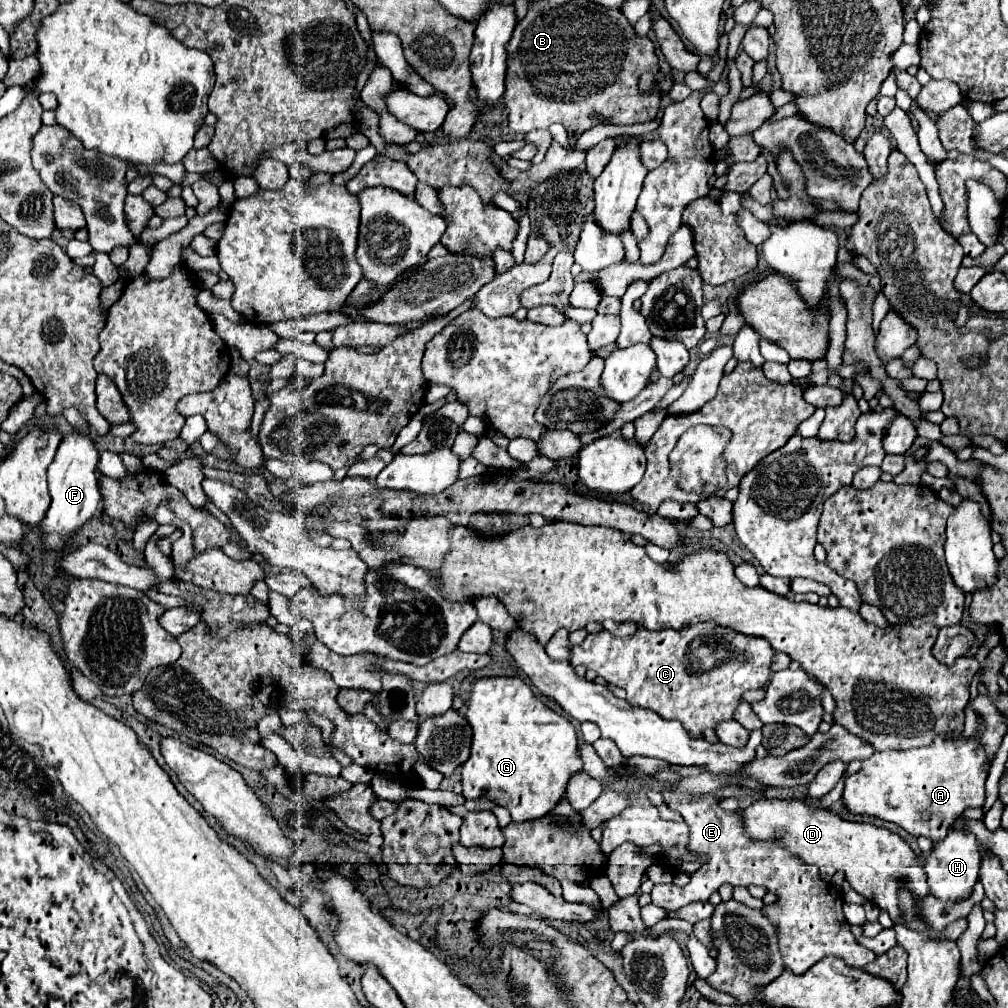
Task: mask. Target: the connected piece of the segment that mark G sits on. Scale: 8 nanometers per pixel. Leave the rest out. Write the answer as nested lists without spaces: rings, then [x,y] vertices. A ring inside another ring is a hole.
[[[482,677],[482,679],[476,679],[470,687],[470,693],[468,693],[468,699],[466,699],[466,721],[470,723],[472,727],[472,747],[470,747],[470,757],[468,761],[462,765],[462,793],[466,799],[478,799],[478,797],[486,797],[490,801],[494,801],[496,805],[502,805],[506,807],[510,813],[512,813],[512,821],[530,821],[530,819],[538,819],[538,817],[544,817],[546,813],[550,813],[556,803],[560,801],[560,797],[564,795],[566,791],[566,783],[568,779],[582,769],[582,759],[578,755],[578,745],[576,745],[576,729],[574,725],[562,717],[560,713],[552,711],[548,705],[544,705],[532,691],[530,687],[520,679],[520,677]],[[504,687],[512,687],[512,695],[504,695]]]

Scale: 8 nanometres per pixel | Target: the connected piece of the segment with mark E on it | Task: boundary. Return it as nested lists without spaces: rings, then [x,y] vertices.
[[[668,795],[664,797],[666,805],[680,813],[690,827],[688,835],[688,851],[696,855],[696,859],[704,861],[698,871],[690,875],[690,883],[678,887],[674,883],[654,885],[652,903],[662,909],[680,909],[692,901],[708,901],[708,897],[722,884],[729,883],[734,887],[760,885],[776,895],[772,905],[762,907],[764,917],[772,923],[778,937],[778,947],[784,959],[784,965],[794,973],[806,973],[814,963],[832,955],[842,959],[850,967],[864,967],[874,961],[874,951],[862,947],[850,931],[848,921],[844,921],[842,913],[842,895],[820,879],[818,867],[800,863],[798,857],[788,853],[786,849],[752,841],[740,823],[740,811],[726,813],[718,807],[716,795]]]

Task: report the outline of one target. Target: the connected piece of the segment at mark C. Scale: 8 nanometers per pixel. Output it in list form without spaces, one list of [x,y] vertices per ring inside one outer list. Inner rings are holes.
[[[641,625],[632,637],[614,637],[608,631],[590,633],[582,645],[572,645],[572,665],[584,665],[596,671],[608,683],[626,689],[628,703],[636,707],[654,709],[664,719],[676,719],[684,725],[690,737],[704,737],[704,729],[716,729],[720,721],[732,721],[736,707],[742,703],[742,695],[750,689],[764,689],[770,681],[770,663],[774,649],[762,637],[744,637],[726,627],[714,629],[710,641],[704,637],[704,627],[694,629],[660,629],[648,631]]]

